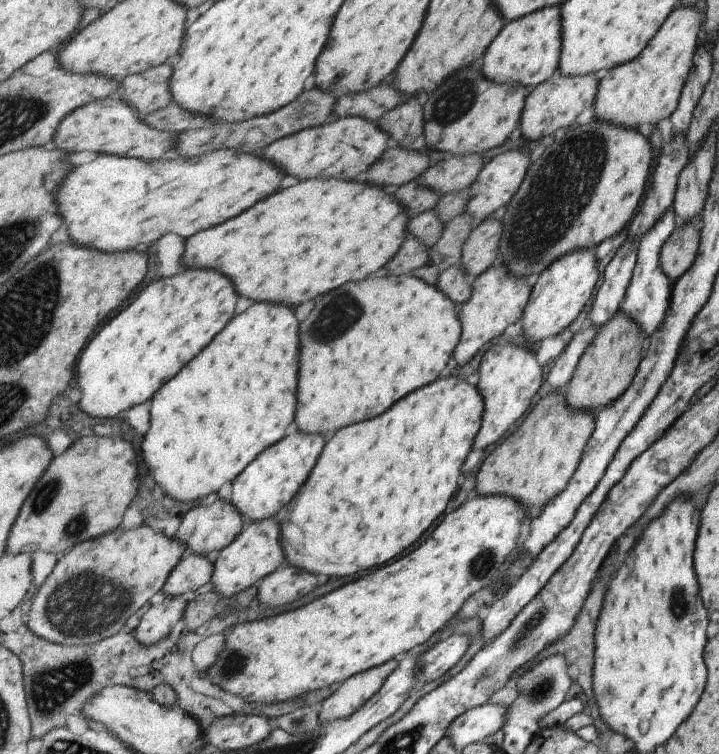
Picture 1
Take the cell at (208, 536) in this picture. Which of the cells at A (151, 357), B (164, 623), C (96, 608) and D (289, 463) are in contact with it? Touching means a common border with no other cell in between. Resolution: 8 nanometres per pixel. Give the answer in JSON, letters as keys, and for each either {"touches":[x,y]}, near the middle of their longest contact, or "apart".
{"A":"apart","B":"apart","C":{"touches":[183,544]},"D":{"touches":[239,512]}}

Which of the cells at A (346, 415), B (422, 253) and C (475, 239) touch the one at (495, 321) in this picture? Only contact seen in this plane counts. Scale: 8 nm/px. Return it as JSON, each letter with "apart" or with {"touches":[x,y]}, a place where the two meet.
{"A":{"touches":[461,331]},"B":"apart","C":{"touches":[481,274]}}

